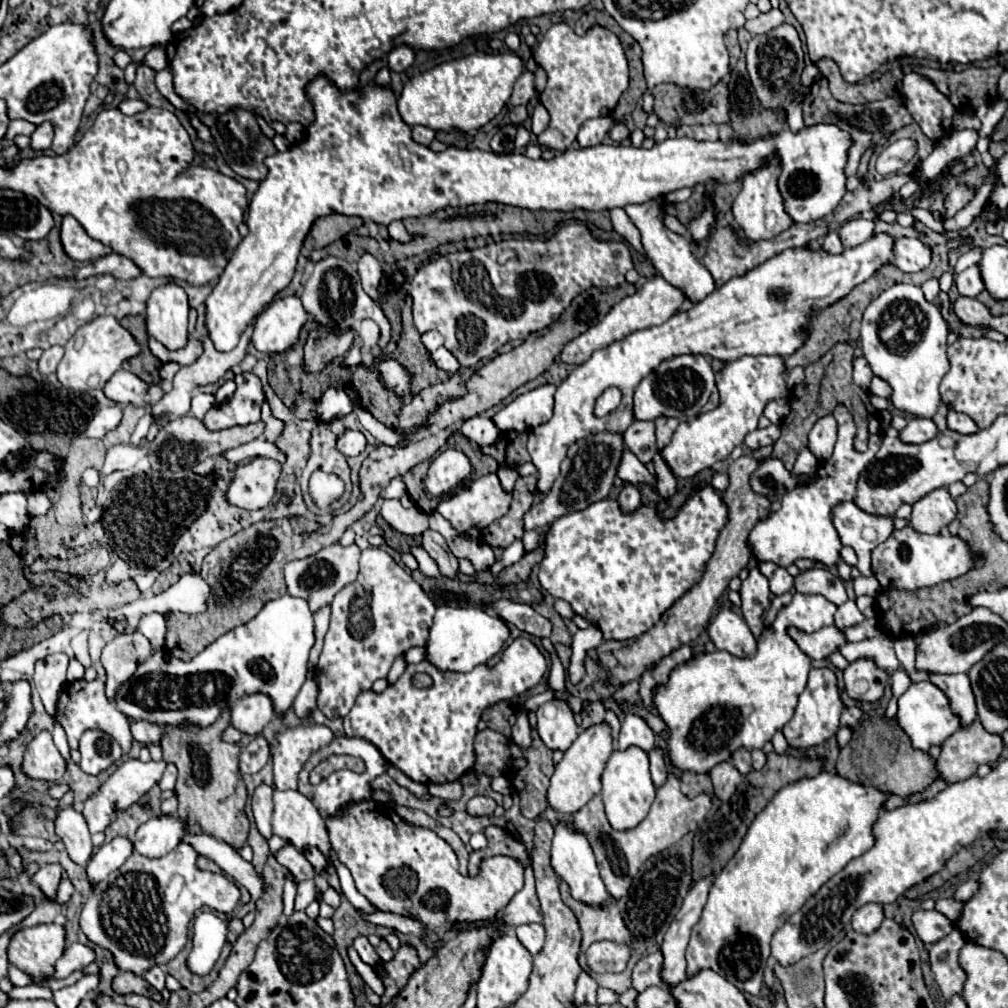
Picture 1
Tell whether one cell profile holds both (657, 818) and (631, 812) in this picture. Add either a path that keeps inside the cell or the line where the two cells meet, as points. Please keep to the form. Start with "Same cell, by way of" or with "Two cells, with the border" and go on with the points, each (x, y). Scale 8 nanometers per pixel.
Two cells, with the border (600, 795), (604, 802), (604, 809), (609, 824), (615, 830), (630, 830), (638, 826), (649, 813), (656, 798), (656, 787)

